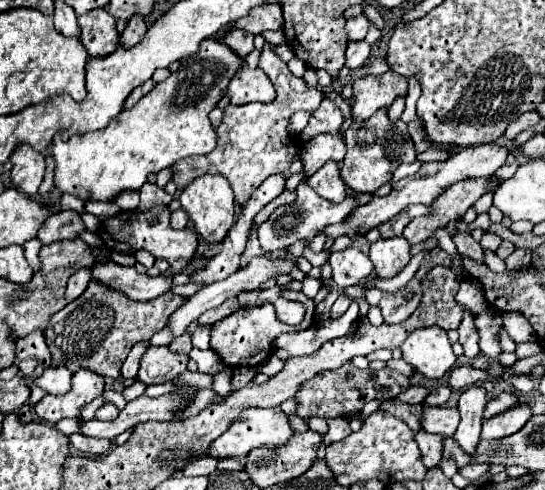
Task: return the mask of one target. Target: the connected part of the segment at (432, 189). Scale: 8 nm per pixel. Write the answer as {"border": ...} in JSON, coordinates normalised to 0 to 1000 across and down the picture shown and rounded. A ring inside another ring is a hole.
{"border":[[[884,294],[884,298],[862,298],[862,302],[844,302],[840,310],[833,310],[818,331],[789,331],[789,335],[778,335],[774,347],[760,359],[745,359],[738,363],[734,371],[723,376],[719,392],[705,404],[694,404],[686,400],[683,412],[675,412],[672,420],[661,420],[646,441],[639,441],[631,453],[620,453],[620,457],[606,457],[598,461],[591,473],[598,478],[598,486],[609,486],[617,490],[620,482],[639,482],[639,486],[650,486],[650,482],[672,482],[683,465],[697,461],[701,453],[712,453],[716,445],[723,445],[727,437],[734,437],[741,424],[749,424],[752,416],[793,416],[818,384],[826,384],[829,376],[844,371],[844,367],[855,367],[855,363],[892,363],[892,359],[903,359],[925,331],[928,331],[928,318],[932,318],[932,302],[928,298],[917,298],[917,294]]]}

